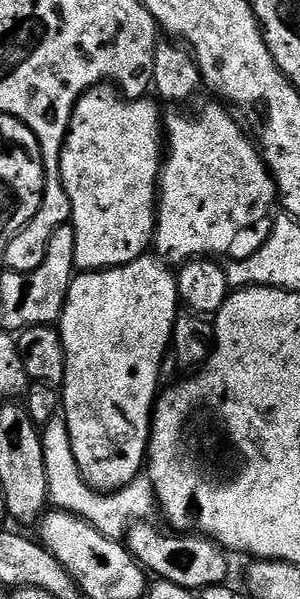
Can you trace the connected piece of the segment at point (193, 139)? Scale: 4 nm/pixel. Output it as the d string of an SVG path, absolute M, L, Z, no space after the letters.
M225 105L206 106L199 112L198 118L185 118L182 114L174 114L165 119L164 122L164 161L162 163L162 172L158 175L158 188L156 198L156 225L154 228L153 249L157 257L161 258L167 264L181 264L189 262L195 258L209 259L211 256L222 256L234 246L238 234L245 230L253 228L257 222L262 222L266 217L271 217L270 209L276 206L276 187L274 180L266 168L266 162L256 145L255 139L244 129L241 121Z

